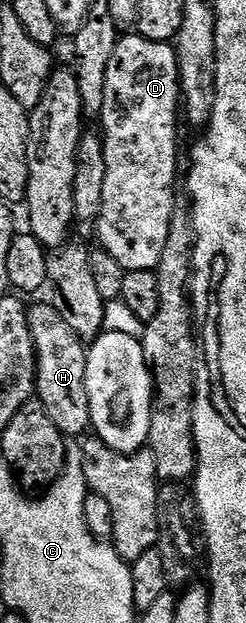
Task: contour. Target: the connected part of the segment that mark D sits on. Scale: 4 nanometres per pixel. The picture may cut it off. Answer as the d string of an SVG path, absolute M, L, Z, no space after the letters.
M124 34L119 37L114 46L114 54L110 57L110 66L106 66L106 90L102 98L102 110L98 117L98 123L104 127L102 139L104 141L104 153L106 154L106 183L102 185L102 210L96 223L95 239L100 240L99 247L118 262L125 272L134 270L146 270L151 272L158 266L162 258L162 249L166 247L166 238L170 238L170 222L172 210L177 207L176 200L176 112L181 111L182 97L180 94L180 71L176 62L176 49L171 43L163 44L142 38L139 34Z

